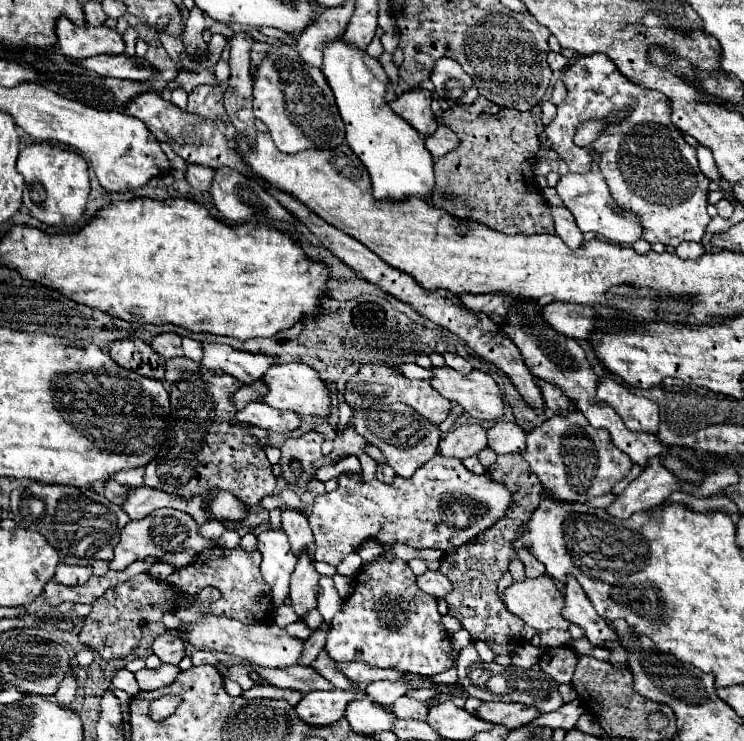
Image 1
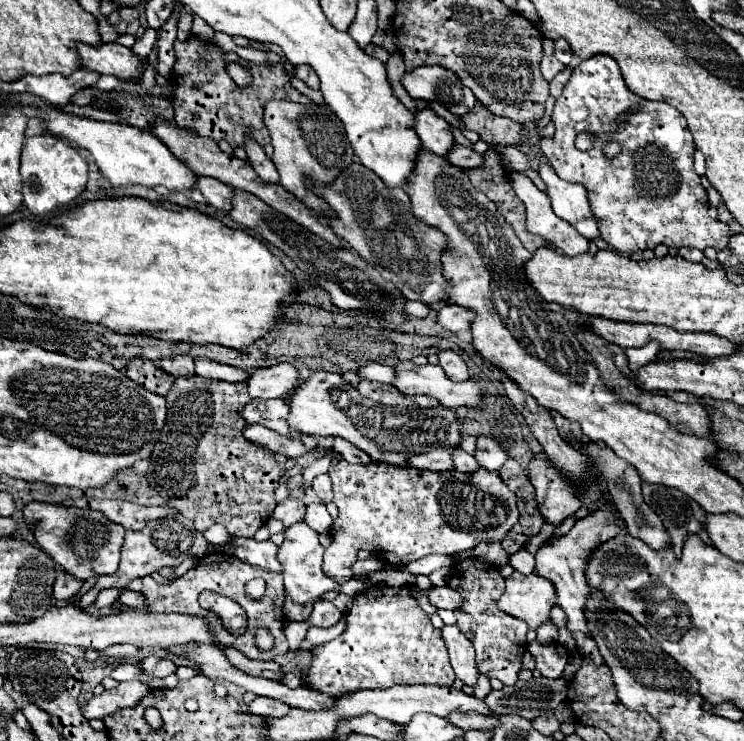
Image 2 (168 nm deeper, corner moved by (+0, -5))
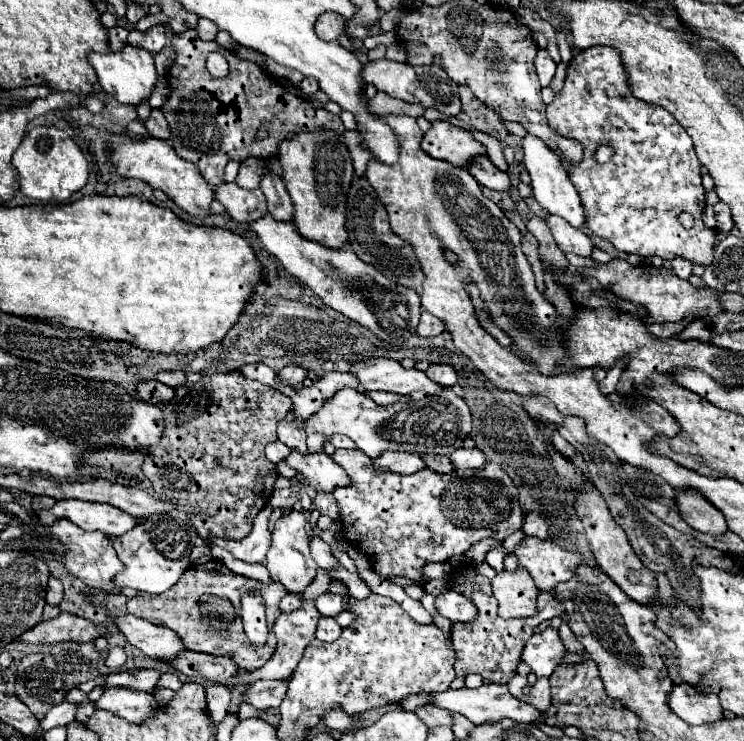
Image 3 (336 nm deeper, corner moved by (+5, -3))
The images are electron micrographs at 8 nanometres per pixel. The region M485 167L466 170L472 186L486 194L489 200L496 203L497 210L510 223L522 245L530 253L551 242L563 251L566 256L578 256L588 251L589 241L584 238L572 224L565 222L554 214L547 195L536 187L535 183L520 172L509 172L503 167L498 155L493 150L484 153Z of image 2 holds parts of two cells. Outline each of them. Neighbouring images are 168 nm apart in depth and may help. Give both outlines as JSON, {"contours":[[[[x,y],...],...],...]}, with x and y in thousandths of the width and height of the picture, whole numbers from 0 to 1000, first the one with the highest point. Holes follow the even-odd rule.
{"contours":[[[[663,202],[655,204],[649,213],[652,225],[626,229],[632,247],[667,274],[671,289],[685,301],[707,337],[712,341],[720,340],[723,335],[735,329],[735,324],[708,310],[706,275],[685,252],[684,236],[668,206]]],[[[684,232],[685,252],[706,275],[707,281],[707,308],[714,316],[722,316],[724,320],[735,324],[735,328],[741,327],[747,331],[749,335],[757,339],[761,345],[777,345],[790,339],[792,325],[785,321],[769,302],[759,300],[755,294],[745,289],[742,283],[741,273],[735,267],[735,263],[720,252],[719,247],[699,232]]]]}

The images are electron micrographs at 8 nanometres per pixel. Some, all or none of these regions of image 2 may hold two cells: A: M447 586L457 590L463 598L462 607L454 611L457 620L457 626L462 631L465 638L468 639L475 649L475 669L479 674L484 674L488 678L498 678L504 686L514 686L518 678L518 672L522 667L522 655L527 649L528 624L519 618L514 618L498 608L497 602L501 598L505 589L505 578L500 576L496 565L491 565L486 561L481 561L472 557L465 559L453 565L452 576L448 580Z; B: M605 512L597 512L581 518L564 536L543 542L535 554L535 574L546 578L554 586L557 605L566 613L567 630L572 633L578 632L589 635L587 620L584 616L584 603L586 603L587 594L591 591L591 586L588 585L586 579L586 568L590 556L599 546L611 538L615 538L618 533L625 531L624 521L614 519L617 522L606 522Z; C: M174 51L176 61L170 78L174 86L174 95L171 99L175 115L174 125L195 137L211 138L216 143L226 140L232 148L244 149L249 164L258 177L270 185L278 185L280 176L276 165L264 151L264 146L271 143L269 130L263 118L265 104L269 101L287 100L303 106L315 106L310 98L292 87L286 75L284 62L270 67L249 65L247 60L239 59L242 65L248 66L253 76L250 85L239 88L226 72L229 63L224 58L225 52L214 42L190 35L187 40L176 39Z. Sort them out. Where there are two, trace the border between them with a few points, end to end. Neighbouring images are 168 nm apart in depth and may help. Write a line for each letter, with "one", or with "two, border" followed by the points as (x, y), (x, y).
A: one
B: one
C: two, border (243, 148), (245, 142), (250, 138), (263, 149)

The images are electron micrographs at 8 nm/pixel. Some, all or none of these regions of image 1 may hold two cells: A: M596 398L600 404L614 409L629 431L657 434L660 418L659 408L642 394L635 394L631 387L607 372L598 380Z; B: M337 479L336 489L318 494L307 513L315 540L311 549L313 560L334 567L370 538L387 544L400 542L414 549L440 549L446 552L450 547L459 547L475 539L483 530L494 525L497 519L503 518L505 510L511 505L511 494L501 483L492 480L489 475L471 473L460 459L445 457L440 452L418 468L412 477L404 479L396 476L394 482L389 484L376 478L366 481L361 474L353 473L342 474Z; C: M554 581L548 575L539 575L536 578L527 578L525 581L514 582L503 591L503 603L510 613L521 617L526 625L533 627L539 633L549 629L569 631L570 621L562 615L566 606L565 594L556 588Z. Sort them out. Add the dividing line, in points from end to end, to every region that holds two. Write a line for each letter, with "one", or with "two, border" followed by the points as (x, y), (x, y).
A: one
B: one
C: one

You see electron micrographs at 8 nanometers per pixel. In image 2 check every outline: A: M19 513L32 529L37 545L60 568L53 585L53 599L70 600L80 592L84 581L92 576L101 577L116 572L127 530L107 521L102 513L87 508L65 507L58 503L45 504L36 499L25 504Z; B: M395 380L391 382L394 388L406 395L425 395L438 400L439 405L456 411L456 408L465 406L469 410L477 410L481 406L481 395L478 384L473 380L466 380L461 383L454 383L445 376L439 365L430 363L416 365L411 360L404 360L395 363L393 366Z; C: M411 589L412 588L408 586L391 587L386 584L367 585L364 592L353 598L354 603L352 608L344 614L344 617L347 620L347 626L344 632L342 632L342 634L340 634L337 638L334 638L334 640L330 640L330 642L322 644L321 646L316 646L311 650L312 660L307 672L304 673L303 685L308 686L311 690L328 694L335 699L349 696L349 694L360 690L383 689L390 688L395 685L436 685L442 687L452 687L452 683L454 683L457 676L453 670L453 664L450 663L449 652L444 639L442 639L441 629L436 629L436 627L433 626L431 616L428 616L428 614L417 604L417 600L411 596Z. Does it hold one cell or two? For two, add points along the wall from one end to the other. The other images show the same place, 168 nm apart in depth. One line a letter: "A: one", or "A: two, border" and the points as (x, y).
A: two, border (60, 570), (71, 573), (82, 583)
B: one
C: one

